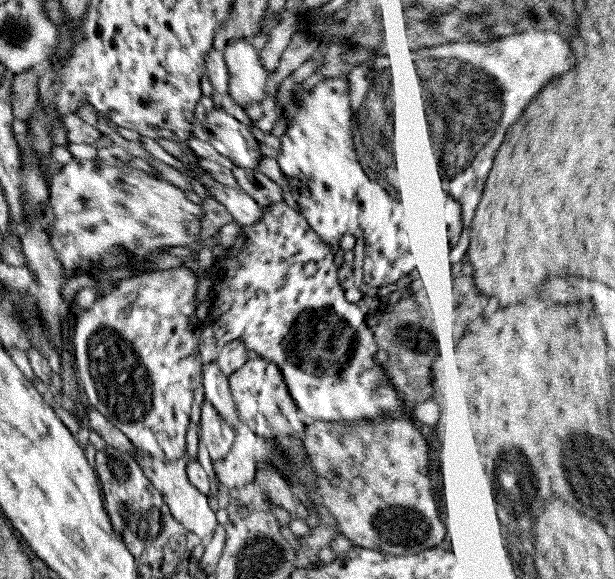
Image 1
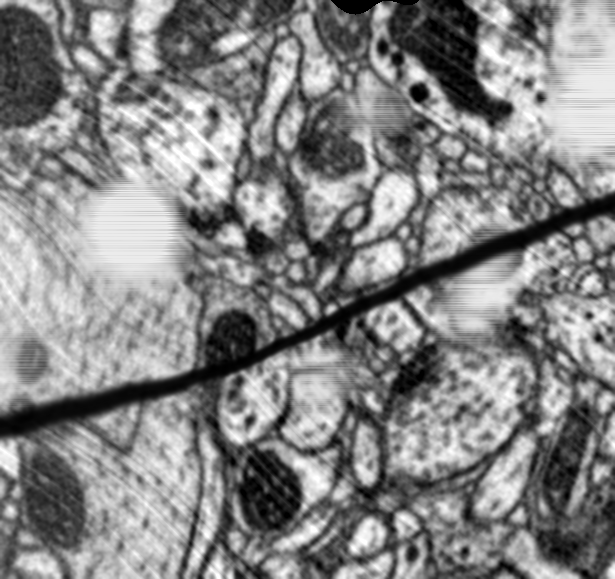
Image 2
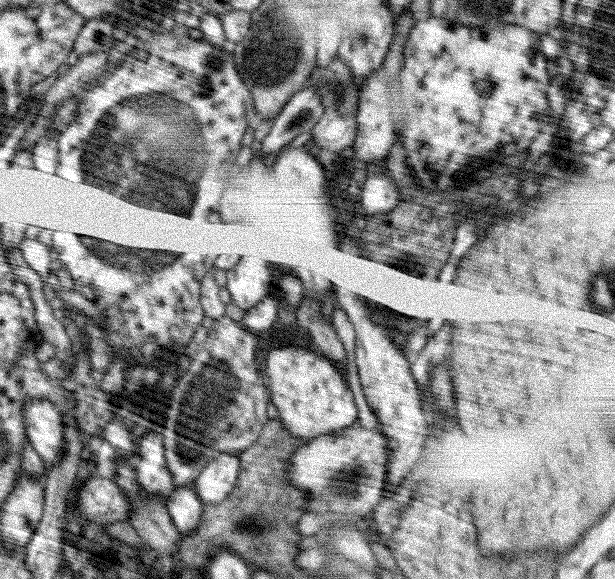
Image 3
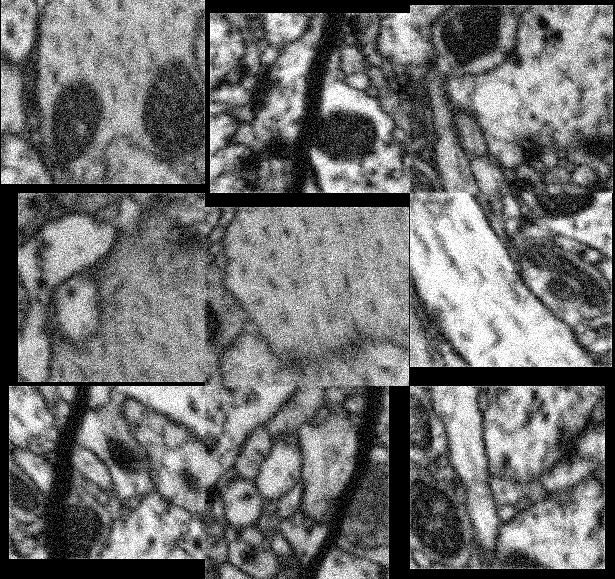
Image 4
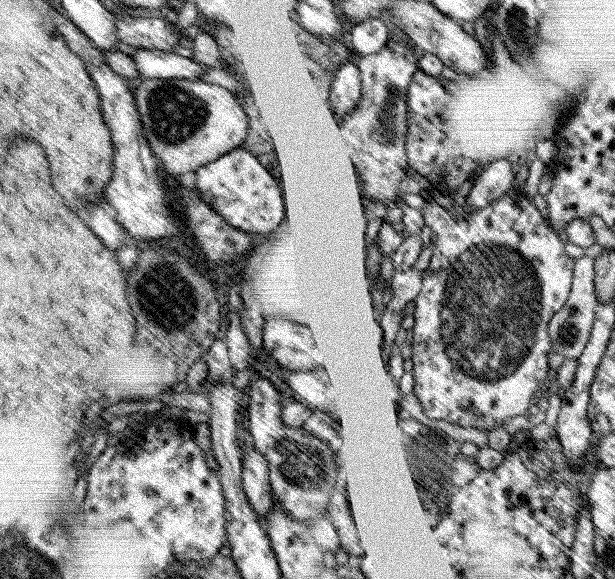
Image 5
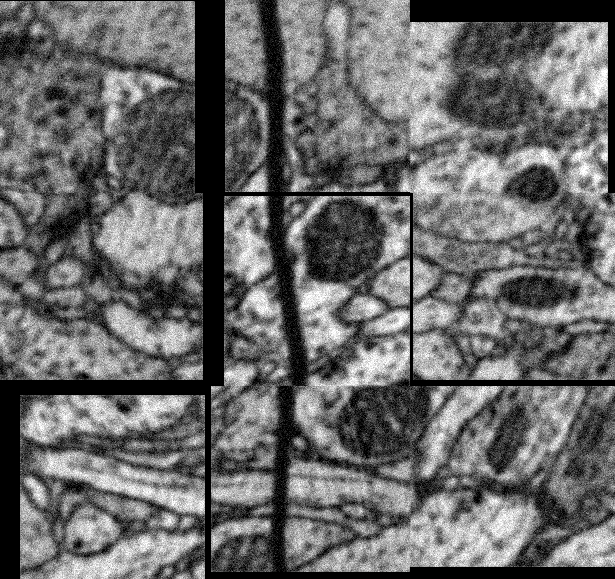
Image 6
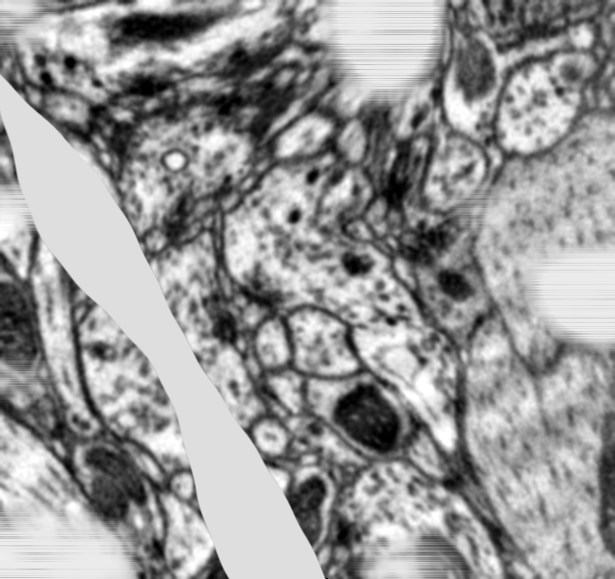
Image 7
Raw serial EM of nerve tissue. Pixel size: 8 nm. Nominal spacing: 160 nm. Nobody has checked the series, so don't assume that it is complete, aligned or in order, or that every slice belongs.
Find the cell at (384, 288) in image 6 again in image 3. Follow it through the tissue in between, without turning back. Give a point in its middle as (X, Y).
(314, 402)

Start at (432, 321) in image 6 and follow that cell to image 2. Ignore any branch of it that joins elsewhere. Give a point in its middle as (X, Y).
(371, 535)

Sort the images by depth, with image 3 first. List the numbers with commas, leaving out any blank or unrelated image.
3, 5, 2, 7, 4, 1, 6

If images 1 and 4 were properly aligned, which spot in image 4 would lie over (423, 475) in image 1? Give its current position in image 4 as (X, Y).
(31, 56)

